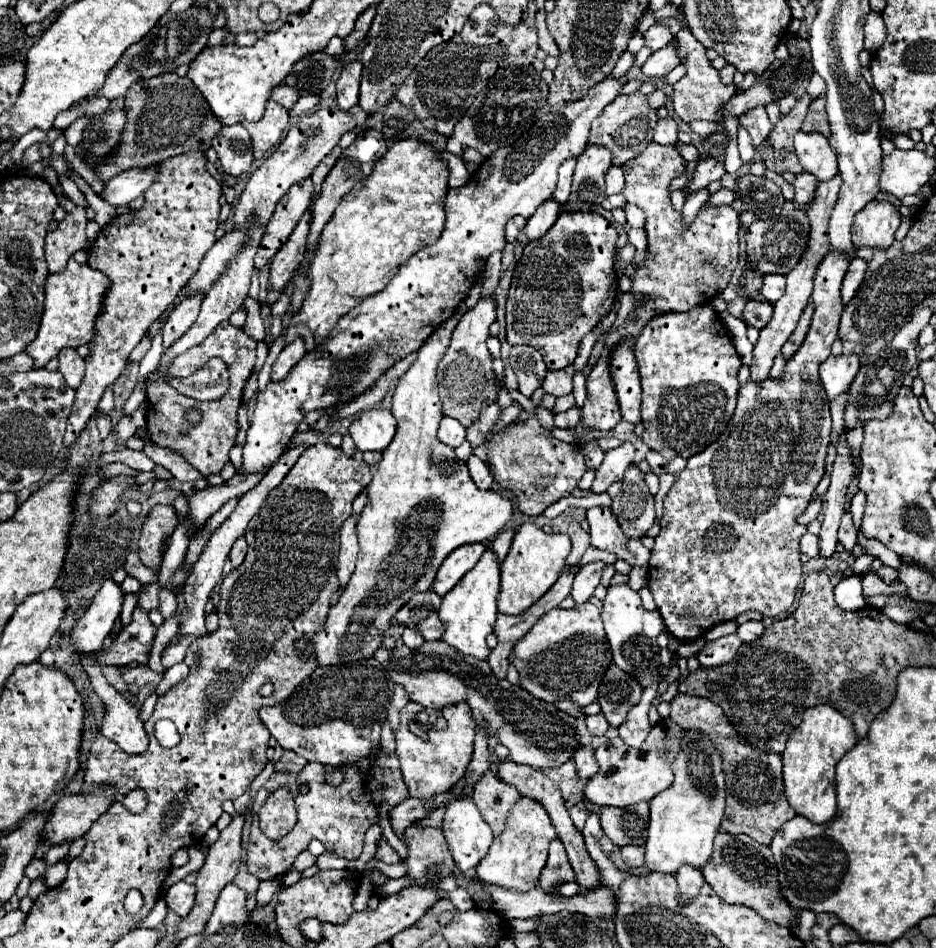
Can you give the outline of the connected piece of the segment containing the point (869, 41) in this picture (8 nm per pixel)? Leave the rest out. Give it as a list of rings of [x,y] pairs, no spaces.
[[[870,12],[866,16],[864,34],[866,34],[864,48],[868,52],[876,52],[880,48],[880,44],[884,42],[884,38],[886,38],[886,26],[884,26],[884,20],[882,20],[882,16],[878,12]]]

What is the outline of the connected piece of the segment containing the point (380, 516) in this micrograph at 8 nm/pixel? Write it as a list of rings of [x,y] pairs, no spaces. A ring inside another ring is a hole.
[[[456,318],[440,324],[434,334],[424,342],[418,352],[418,358],[408,368],[408,372],[400,378],[394,396],[392,396],[392,414],[398,422],[396,436],[388,448],[382,450],[382,460],[370,464],[372,482],[368,484],[368,502],[360,514],[356,524],[356,534],[360,542],[358,562],[350,584],[342,590],[336,606],[330,608],[328,620],[322,630],[314,636],[314,650],[320,666],[326,664],[348,664],[362,658],[370,658],[382,644],[382,636],[394,618],[394,614],[416,594],[430,590],[436,572],[444,558],[462,544],[474,542],[490,542],[512,518],[512,502],[498,494],[496,490],[480,490],[470,478],[466,462],[458,460],[454,448],[442,444],[436,436],[438,424],[442,420],[442,404],[438,396],[436,384],[436,368],[440,358],[444,356],[450,334],[458,324]],[[440,510],[436,516],[434,512]]]

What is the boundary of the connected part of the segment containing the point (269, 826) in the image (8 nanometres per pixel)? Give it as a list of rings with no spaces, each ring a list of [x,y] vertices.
[[[279,788],[267,798],[259,813],[260,829],[268,838],[280,840],[297,822],[294,800],[285,788]]]

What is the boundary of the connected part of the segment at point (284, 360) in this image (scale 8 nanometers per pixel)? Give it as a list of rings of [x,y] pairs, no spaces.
[[[296,338],[288,346],[284,346],[284,350],[280,352],[280,356],[272,364],[272,380],[274,382],[284,380],[288,376],[290,368],[294,368],[304,356],[306,356],[306,348],[304,348],[304,340],[302,338]]]

